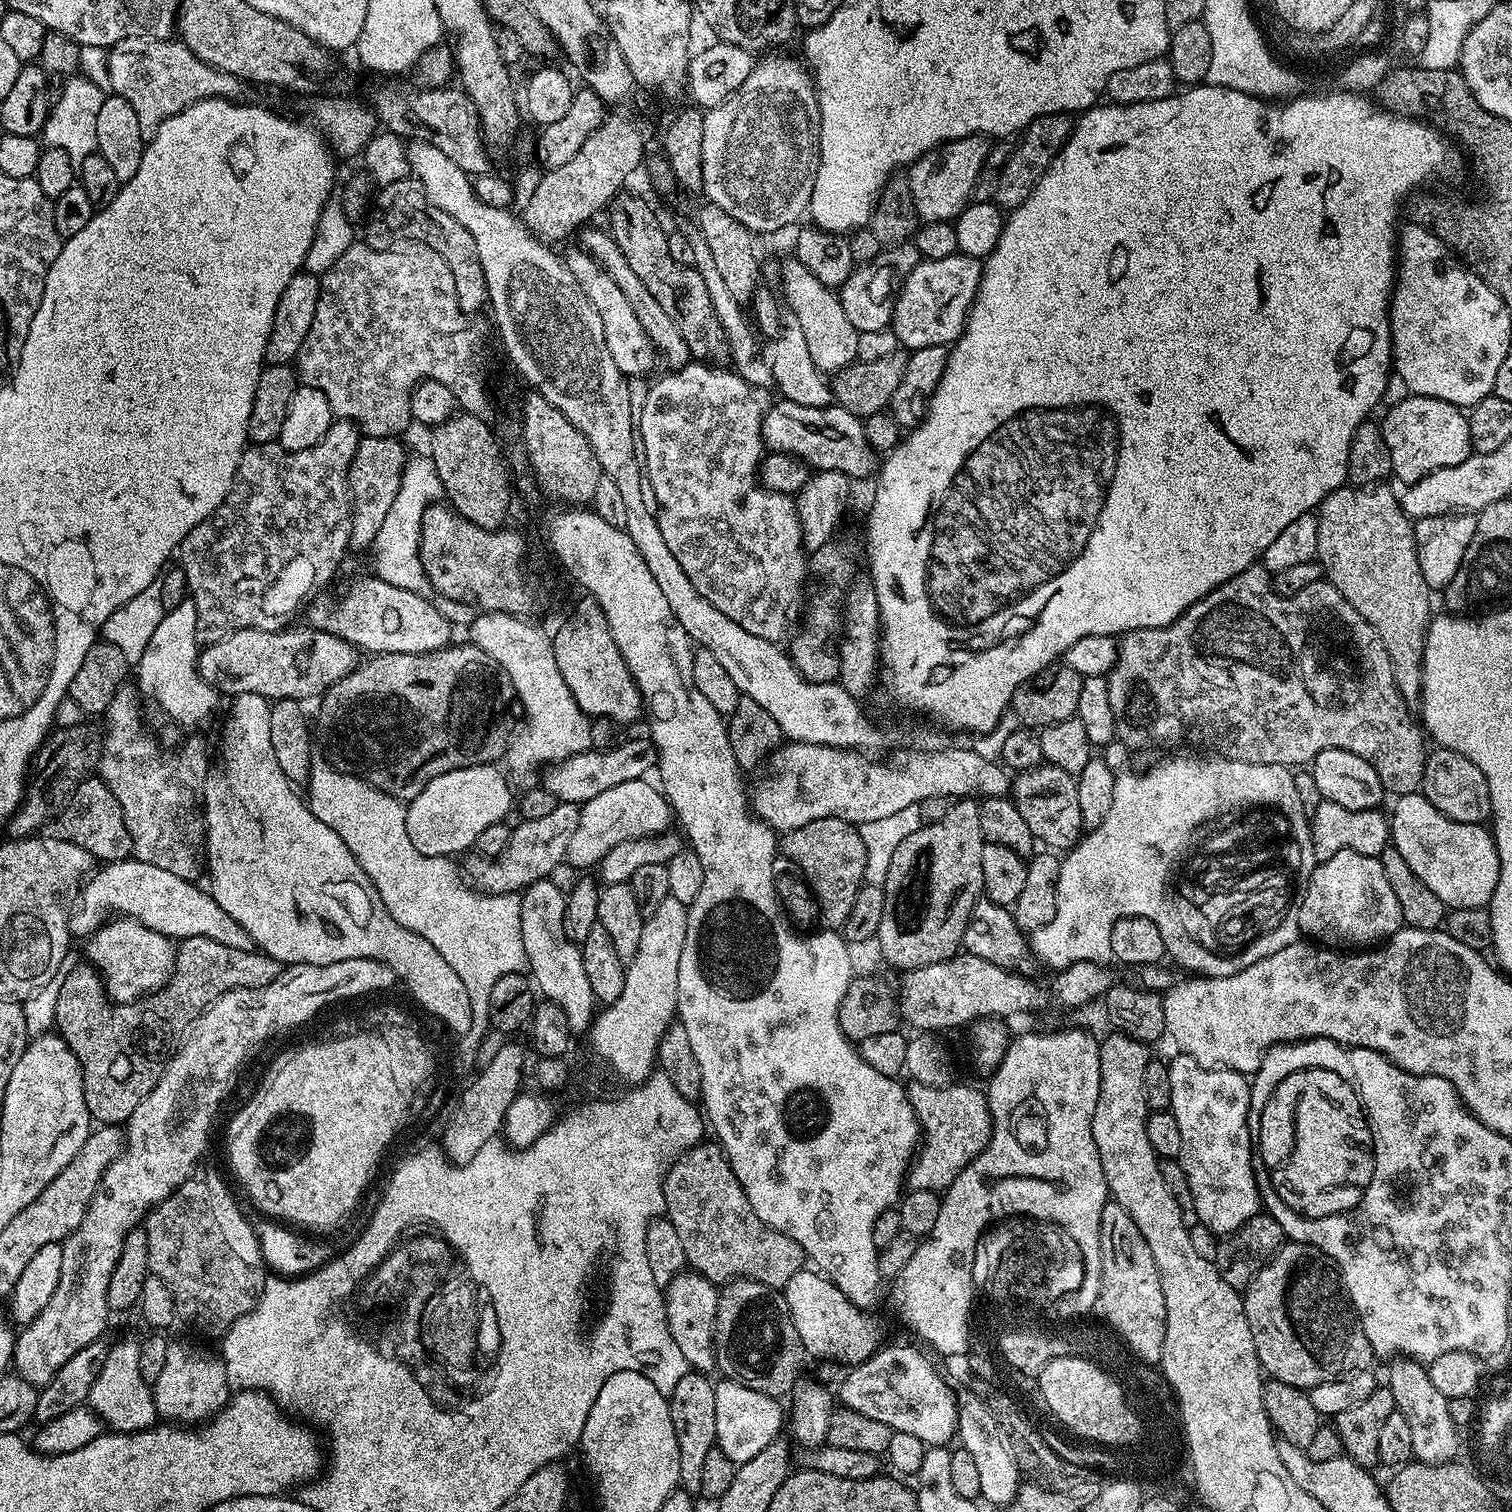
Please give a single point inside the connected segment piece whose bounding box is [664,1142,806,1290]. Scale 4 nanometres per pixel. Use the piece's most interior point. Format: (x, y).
(724, 1240)

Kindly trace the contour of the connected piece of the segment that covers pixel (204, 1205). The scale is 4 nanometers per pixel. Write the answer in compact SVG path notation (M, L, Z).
M200 1166L182 1186L178 1186L143 1221L148 1247L148 1271L162 1278L174 1294L176 1315L181 1321L189 1320L208 1336L223 1337L230 1325L242 1318L260 1301L266 1279L266 1265L259 1243L251 1230L249 1219L239 1213L237 1197L228 1193L224 1180L212 1168Z

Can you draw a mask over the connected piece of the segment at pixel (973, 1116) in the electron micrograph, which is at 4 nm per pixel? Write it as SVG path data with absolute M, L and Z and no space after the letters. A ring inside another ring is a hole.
M949 1082L943 1087L909 1083L906 1095L920 1123L922 1139L906 1177L908 1192L930 1190L940 1194L984 1148L992 1137L992 1115L983 1091L968 1084Z

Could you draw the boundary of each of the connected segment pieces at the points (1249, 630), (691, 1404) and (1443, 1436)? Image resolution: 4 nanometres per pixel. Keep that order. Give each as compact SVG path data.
M1263 563L1251 564L1242 574L1230 578L1230 582L1219 584L1206 598L1194 602L1174 622L1157 628L1139 628L1125 632L1119 637L1116 649L1116 662L1108 673L1110 690L1110 710L1114 710L1116 736L1119 743L1129 744L1132 748L1144 748L1148 740L1169 740L1172 744L1189 744L1192 748L1209 748L1209 753L1228 760L1241 760L1243 764L1282 764L1285 766L1308 766L1322 750L1337 748L1350 750L1358 758L1366 758L1378 774L1389 793L1397 797L1411 792L1421 791L1420 783L1424 777L1425 733L1421 725L1412 721L1409 705L1400 696L1394 682L1388 652L1382 646L1378 634L1358 614L1358 610L1346 600L1344 595L1324 578L1314 581L1312 585L1299 590L1292 597L1277 596L1272 586L1272 576Z
M689 1370L674 1386L670 1393L668 1409L678 1438L678 1466L680 1467L680 1484L683 1491L699 1494L702 1490L702 1466L706 1463L706 1454L717 1447L715 1434L715 1383L708 1381L703 1372Z
M1411 1358L1405 1359L1403 1362L1396 1362L1396 1363L1404 1363L1404 1364L1396 1364L1393 1366L1392 1369L1388 1372L1388 1380L1386 1380L1386 1387L1394 1394L1394 1402L1396 1403L1396 1411L1403 1414L1406 1418L1406 1424L1410 1426L1410 1435L1412 1437L1412 1441L1414 1444L1412 1445L1412 1454L1413 1457L1421 1464L1447 1464L1449 1461L1453 1459L1452 1456L1456 1452L1456 1433L1458 1433L1458 1427L1456 1426L1455 1422L1451 1420L1450 1410L1448 1409L1448 1402L1449 1399L1444 1397L1438 1390L1434 1388L1434 1383L1431 1382L1430 1378L1428 1377L1428 1369L1425 1367L1423 1363L1417 1362Z

